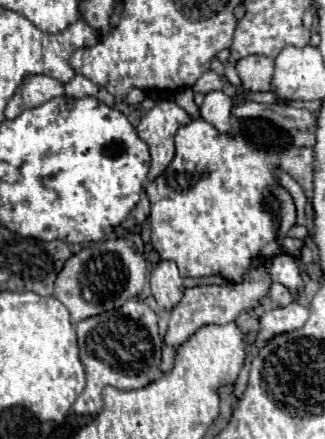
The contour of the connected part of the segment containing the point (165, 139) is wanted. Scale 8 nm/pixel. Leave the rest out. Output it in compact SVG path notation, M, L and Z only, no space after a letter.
M160 101L142 117L136 131L138 137L150 147L150 181L164 173L164 169L170 165L170 161L174 159L174 135L190 121L190 115L174 101Z

